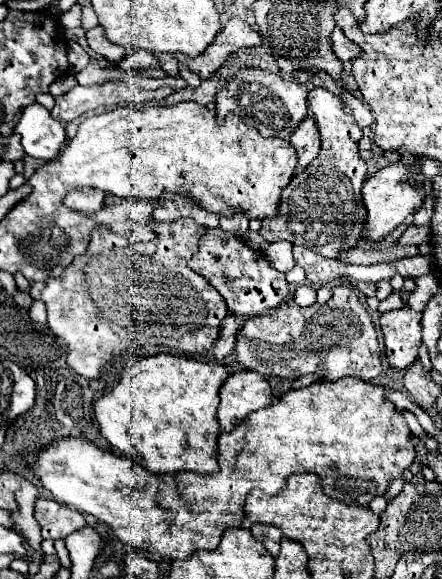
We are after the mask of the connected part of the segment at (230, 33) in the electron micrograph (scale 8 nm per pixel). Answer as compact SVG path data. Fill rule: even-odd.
M232 17L216 35L214 43L200 57L190 59L188 67L200 73L202 79L212 79L232 53L236 53L238 49L258 47L258 45L260 45L260 35L242 19Z

